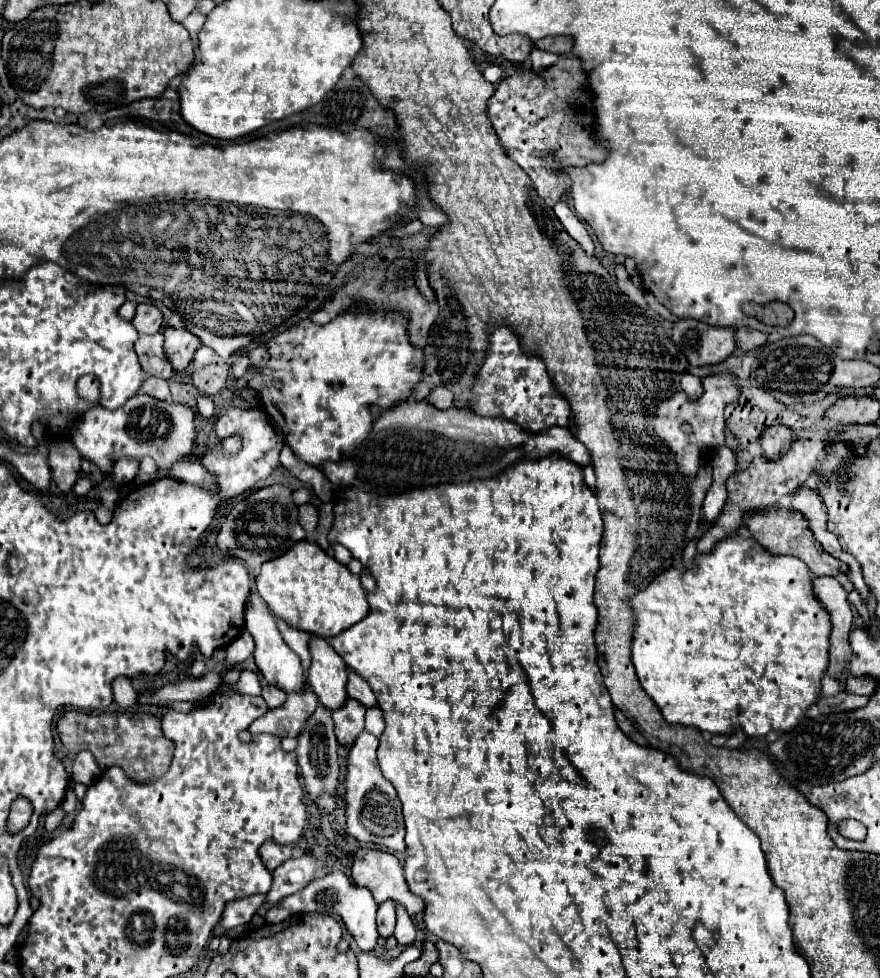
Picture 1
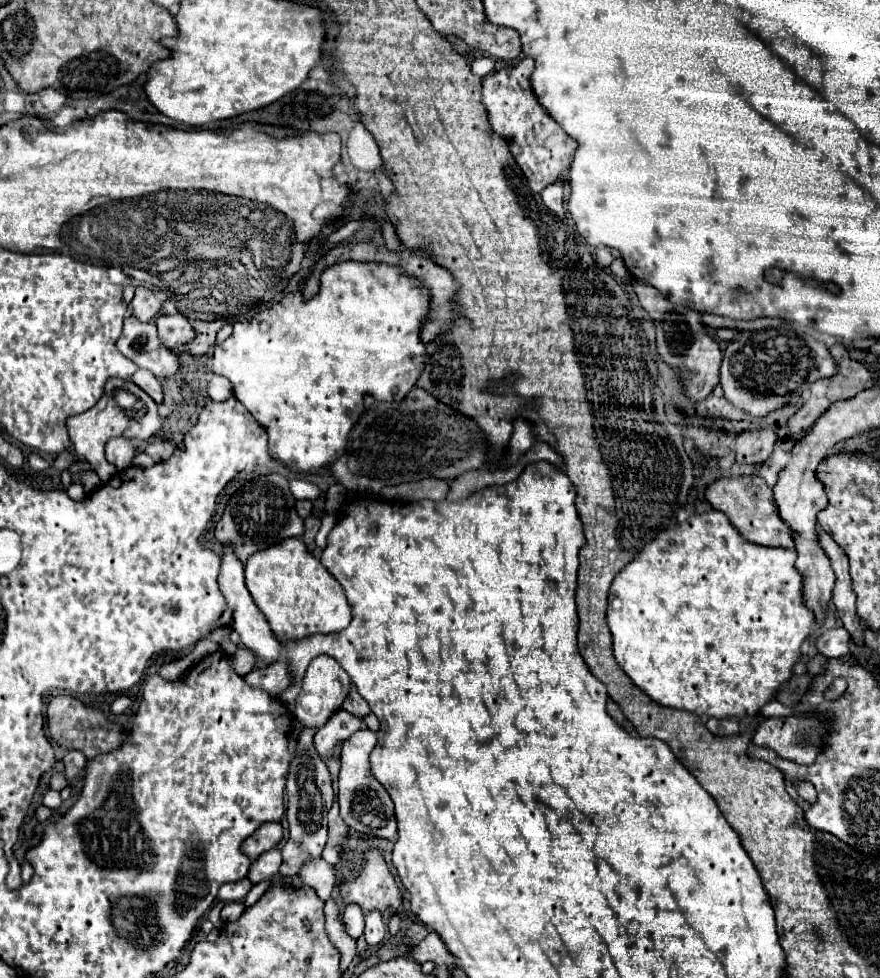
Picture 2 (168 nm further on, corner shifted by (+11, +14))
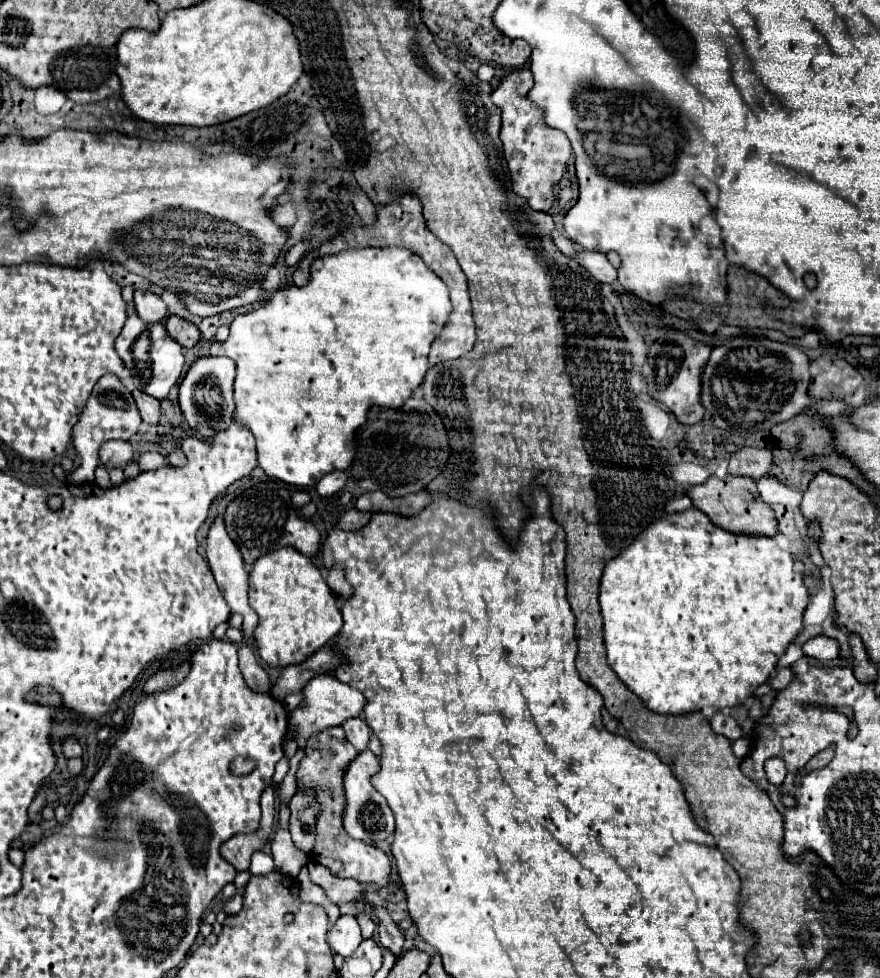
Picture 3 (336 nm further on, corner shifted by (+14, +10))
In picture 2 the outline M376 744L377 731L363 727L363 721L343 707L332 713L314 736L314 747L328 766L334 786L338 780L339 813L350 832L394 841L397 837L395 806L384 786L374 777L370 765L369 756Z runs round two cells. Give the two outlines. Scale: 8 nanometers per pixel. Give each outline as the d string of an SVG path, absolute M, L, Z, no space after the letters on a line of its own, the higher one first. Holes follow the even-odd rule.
M343 707L332 713L331 718L320 729L317 729L314 736L314 747L320 758L324 759L332 774L332 782L336 786L336 780L339 780L339 771L341 767L340 753L341 746L352 734L361 730L363 721L358 719Z
M362 727L341 746L337 793L339 813L345 824L349 826L350 832L394 841L397 837L395 806L384 786L374 777L370 765L369 756L376 744L377 731Z

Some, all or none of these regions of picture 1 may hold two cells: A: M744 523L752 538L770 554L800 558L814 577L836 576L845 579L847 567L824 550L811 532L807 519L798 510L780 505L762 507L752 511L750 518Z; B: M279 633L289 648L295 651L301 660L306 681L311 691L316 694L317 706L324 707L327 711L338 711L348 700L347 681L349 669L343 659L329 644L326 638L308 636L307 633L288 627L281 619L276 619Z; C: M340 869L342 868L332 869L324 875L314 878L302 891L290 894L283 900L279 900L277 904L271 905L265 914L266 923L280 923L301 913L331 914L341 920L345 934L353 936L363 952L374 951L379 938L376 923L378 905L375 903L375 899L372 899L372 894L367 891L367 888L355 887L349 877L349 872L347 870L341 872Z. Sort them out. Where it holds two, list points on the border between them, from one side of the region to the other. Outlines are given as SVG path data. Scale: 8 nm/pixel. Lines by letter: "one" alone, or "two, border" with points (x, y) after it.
A: one
B: two, border (309, 636), (311, 660), (307, 675)
C: one

